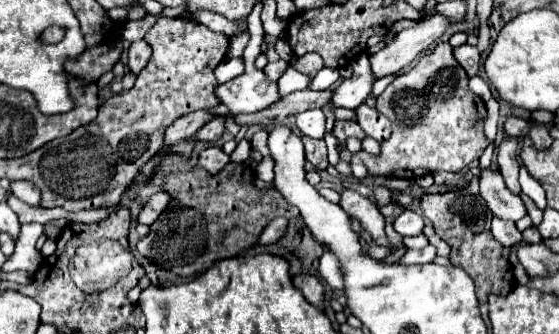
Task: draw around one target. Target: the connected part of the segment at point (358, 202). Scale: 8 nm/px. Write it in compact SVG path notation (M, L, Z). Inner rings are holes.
M343 190L341 192L341 200L339 200L339 206L351 216L351 218L355 218L355 220L359 220L359 224L361 224L361 228L377 242L377 246L385 246L385 248L391 248L391 250L395 250L393 246L391 246L391 242L387 240L387 236L385 236L385 218L381 216L381 212L377 210L377 206L369 200L369 198L365 198L365 196L361 196L359 192L355 192L355 190Z

